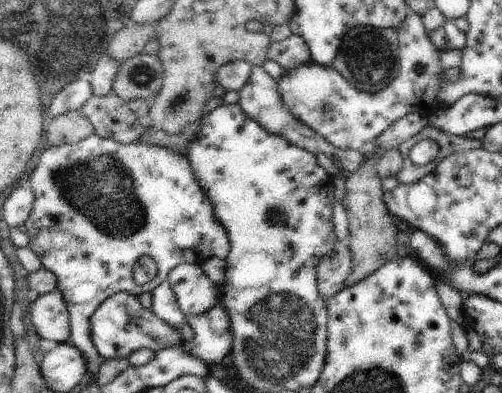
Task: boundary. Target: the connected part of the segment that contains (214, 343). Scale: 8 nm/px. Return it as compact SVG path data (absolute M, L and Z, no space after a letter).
M206 260L206 262L202 264L202 272L206 274L206 278L208 278L208 280L216 286L216 290L218 290L216 304L214 304L210 310L206 310L204 314L196 316L196 318L186 318L186 324L192 328L194 338L192 338L190 342L182 342L182 344L184 344L184 350L186 350L188 354L194 354L196 358L200 358L202 362L206 362L206 366L208 366L208 364L216 364L216 362L224 360L224 358L230 354L234 336L232 336L232 322L230 322L230 314L228 314L226 306L222 304L224 290L226 290L226 286L224 286L224 284L226 284L226 278L224 278L226 266L224 266L220 260Z

